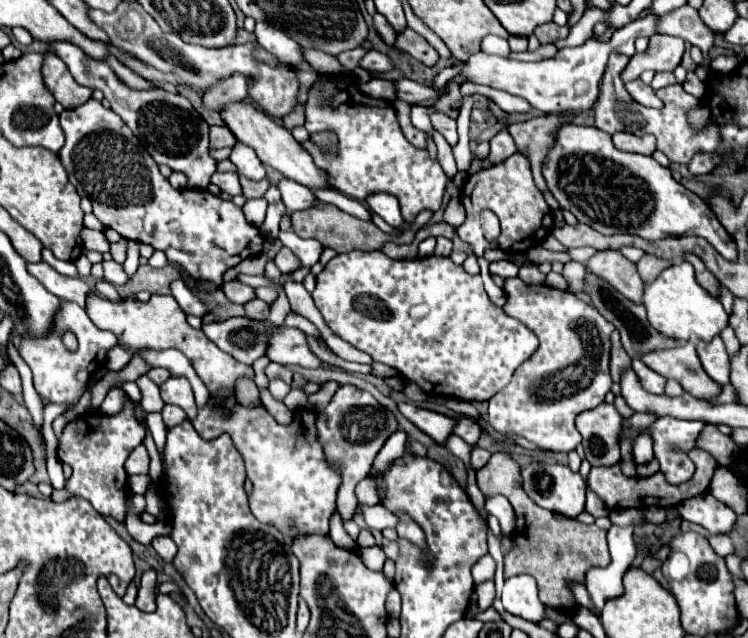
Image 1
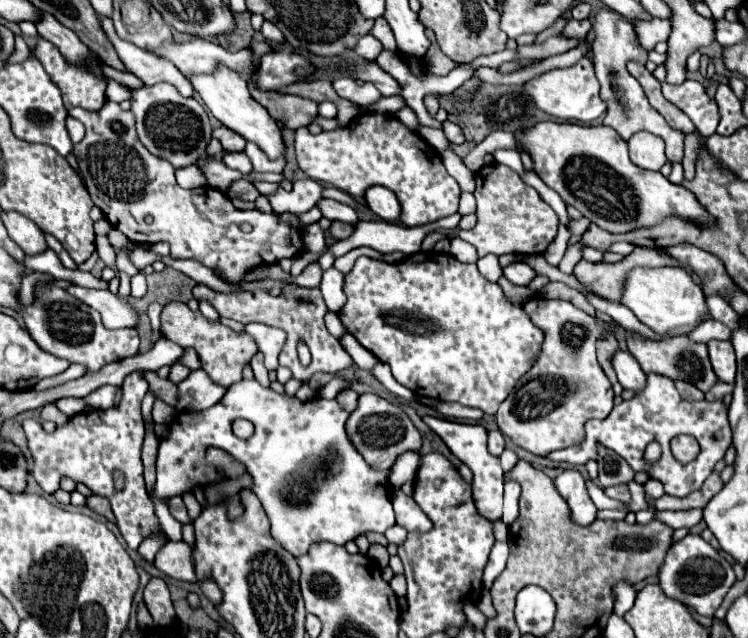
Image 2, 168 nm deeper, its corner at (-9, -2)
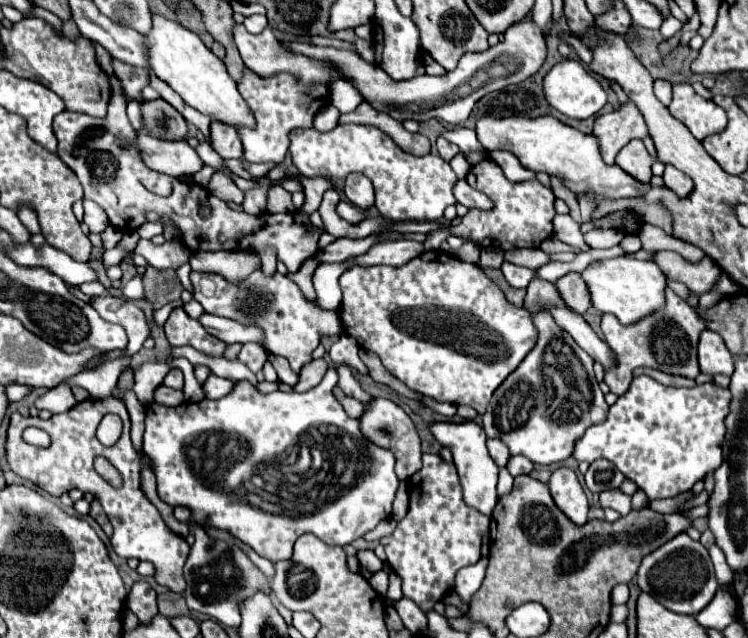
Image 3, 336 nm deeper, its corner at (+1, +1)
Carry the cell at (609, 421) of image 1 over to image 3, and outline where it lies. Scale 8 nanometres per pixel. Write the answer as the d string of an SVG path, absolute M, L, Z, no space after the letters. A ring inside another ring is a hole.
M597 459L589 465L589 471L585 473L585 483L593 493L601 493L607 489L617 489L625 481L625 475L617 471L617 467L611 461Z

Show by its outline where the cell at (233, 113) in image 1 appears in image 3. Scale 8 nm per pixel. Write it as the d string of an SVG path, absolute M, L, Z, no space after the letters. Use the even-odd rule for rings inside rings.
M153 15L153 29L147 35L147 47L149 65L155 75L167 81L187 105L209 115L211 119L225 121L225 125L233 125L235 129L239 129L239 125L253 125L253 113L237 91L237 83L227 73L225 63L217 55L213 55L211 49L207 49L195 33L191 33L173 19Z

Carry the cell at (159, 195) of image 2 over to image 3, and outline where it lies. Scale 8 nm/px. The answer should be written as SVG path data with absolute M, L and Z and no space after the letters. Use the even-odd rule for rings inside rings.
M113 95L107 107L107 117L89 117L81 113L61 111L55 121L55 137L59 141L57 155L61 161L75 171L79 177L85 199L95 201L109 217L109 223L121 231L137 231L143 223L169 219L173 227L181 233L179 239L185 247L195 251L263 251L275 249L277 261L283 261L287 269L293 273L301 267L301 263L317 253L317 239L321 229L313 227L307 215L299 213L263 213L249 215L237 213L227 207L221 199L213 197L211 207L213 213L209 219L199 217L199 203L209 199L209 191L201 189L195 183L183 183L179 179L173 181L171 195L163 197L149 191L143 185L143 177L151 173L151 169L137 157L135 129L131 127L125 113L127 99L121 95Z

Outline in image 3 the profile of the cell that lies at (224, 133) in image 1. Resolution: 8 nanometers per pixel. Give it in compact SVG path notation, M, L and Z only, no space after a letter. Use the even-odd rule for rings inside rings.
M211 121L211 147L223 159L239 159L243 155L237 129L219 121Z

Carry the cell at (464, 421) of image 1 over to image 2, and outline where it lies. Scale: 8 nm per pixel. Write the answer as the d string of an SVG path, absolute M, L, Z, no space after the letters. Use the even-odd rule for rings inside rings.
M493 430L489 432L489 452L493 456L501 456L501 452L505 450L505 438L499 430Z

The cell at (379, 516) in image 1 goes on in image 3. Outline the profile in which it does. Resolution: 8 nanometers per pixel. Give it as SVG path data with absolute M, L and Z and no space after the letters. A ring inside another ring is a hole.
M327 369L323 381L305 391L305 393L283 393L283 391L273 391L273 393L261 393L259 389L255 389L253 383L249 381L237 381L233 385L233 389L217 399L217 401L211 401L211 399L205 399L205 401L197 401L197 403L191 403L191 401L185 401L177 407L165 407L165 405L159 405L159 403L149 403L147 405L147 419L145 419L145 437L143 437L143 451L145 455L151 459L151 465L153 465L153 473L155 473L155 479L157 479L157 493L159 497L169 503L169 505L185 505L191 509L191 521L199 523L199 525L213 525L217 529L225 529L229 533L233 533L235 537L239 537L243 543L251 545L261 557L277 563L281 559L289 559L291 553L293 553L293 543L303 535L303 533L313 533L315 537L319 537L323 543L327 545L347 545L359 537L363 537L367 531L375 529L379 521L387 519L391 515L391 503L393 503L393 497L395 497L395 491L397 491L397 485L399 485L399 479L393 471L393 453L385 451L385 449L379 449L377 445L369 443L361 431L359 431L359 423L357 419L351 419L349 415L345 415L345 409L341 407L339 401L335 401L331 389L337 385L337 373L335 369ZM301 447L315 447L315 453L323 453L323 465L321 469L317 471L311 463L309 467L303 467L299 465L299 455L301 455Z

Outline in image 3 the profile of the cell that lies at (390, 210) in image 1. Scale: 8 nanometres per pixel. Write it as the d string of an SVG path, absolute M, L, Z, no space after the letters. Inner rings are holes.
M351 173L345 179L345 187L343 193L347 195L347 199L359 207L359 209L369 209L375 205L375 193L373 193L373 185L371 181L361 175L361 173Z

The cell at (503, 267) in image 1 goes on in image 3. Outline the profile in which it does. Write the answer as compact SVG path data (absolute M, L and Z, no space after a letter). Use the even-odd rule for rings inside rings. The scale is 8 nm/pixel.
M505 261L505 263L501 265L501 271L503 271L507 283L513 285L513 287L527 287L529 281L535 277L535 271L533 271L533 269L519 267L519 265L513 265L513 263L509 263L509 261Z

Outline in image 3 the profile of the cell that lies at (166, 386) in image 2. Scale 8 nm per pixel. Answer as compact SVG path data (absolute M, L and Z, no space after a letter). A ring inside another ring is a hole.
M159 385L155 389L155 401L161 405L179 405L185 399L183 399L183 391L175 391L175 389L169 389L165 385Z

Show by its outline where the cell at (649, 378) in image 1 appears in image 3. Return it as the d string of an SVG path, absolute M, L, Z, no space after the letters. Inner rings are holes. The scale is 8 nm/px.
M649 375L635 377L627 393L609 407L607 419L599 425L591 425L583 437L575 441L573 459L587 463L593 463L599 457L609 459L627 479L633 479L637 487L649 495L649 499L675 497L683 491L689 491L699 479L705 477L707 471L715 471L721 465L721 445L725 435L723 419L729 413L729 399L729 389L717 387L715 383L695 385L693 389L677 389L665 387Z

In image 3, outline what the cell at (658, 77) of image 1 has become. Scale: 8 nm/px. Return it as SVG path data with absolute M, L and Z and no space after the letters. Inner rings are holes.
M689 83L673 85L673 99L669 111L683 121L699 141L711 133L719 133L727 125L727 115L711 99L701 97Z

